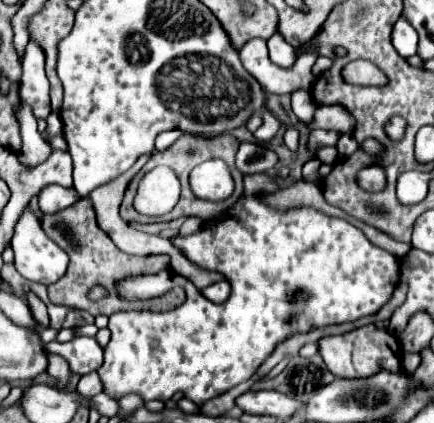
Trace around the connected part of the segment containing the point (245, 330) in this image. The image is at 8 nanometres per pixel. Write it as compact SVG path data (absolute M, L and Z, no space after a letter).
M253 174L253 176L245 176L245 192L243 196L239 198L239 202L227 212L227 216L223 220L217 220L215 224L205 224L201 232L196 232L191 236L182 237L179 234L172 236L170 240L183 252L189 260L195 262L199 266L205 266L205 268L211 268L211 270L217 270L221 272L229 282L231 282L231 296L223 302L223 304L215 304L211 300L207 300L203 294L199 294L197 286L185 278L179 276L179 284L185 286L185 292L187 292L187 298L185 302L175 308L175 310L169 310L169 312L151 312L151 310L121 310L121 312L115 312L109 316L109 330L111 330L111 342L107 344L105 348L105 362L103 366L99 368L99 376L105 384L105 392L111 394L113 398L121 398L123 394L129 394L129 392L137 392L143 396L145 402L149 400L169 400L175 392L183 392L185 398L189 398L191 402L195 404L203 404L227 390L231 390L233 386L241 384L241 382L247 382L257 370L259 366L271 356L271 352L275 350L277 344L285 342L287 338L295 336L295 334L303 334L303 332L311 332L315 328L325 328L325 326L331 326L331 324L343 324L343 322L353 322L353 320L359 320L363 316L371 316L371 314L377 314L387 302L389 298L393 296L397 284L399 284L399 272L401 272L401 264L399 264L399 258L373 246L367 236L355 228L353 224L349 224L347 220L341 220L341 218L329 218L313 208L295 208L295 210L289 210L289 212L277 212L277 210L271 210L267 208L265 204L261 204L259 200L259 192L275 192L277 186L275 182L267 176L267 174Z

